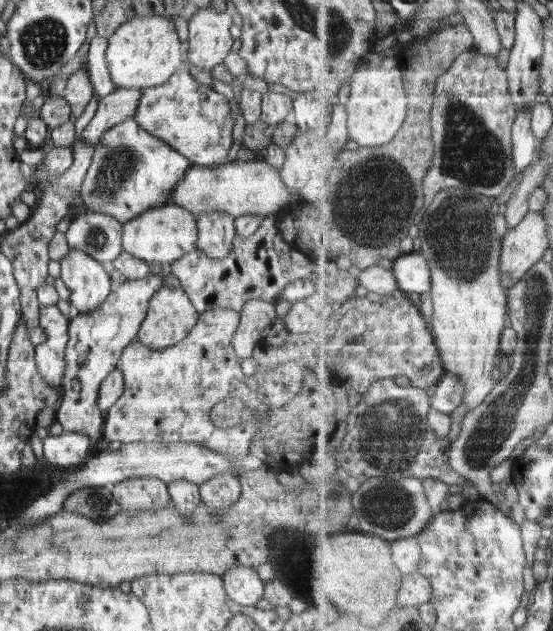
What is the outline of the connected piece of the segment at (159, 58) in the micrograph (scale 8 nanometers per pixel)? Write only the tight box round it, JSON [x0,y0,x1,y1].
[106,16,183,90]

